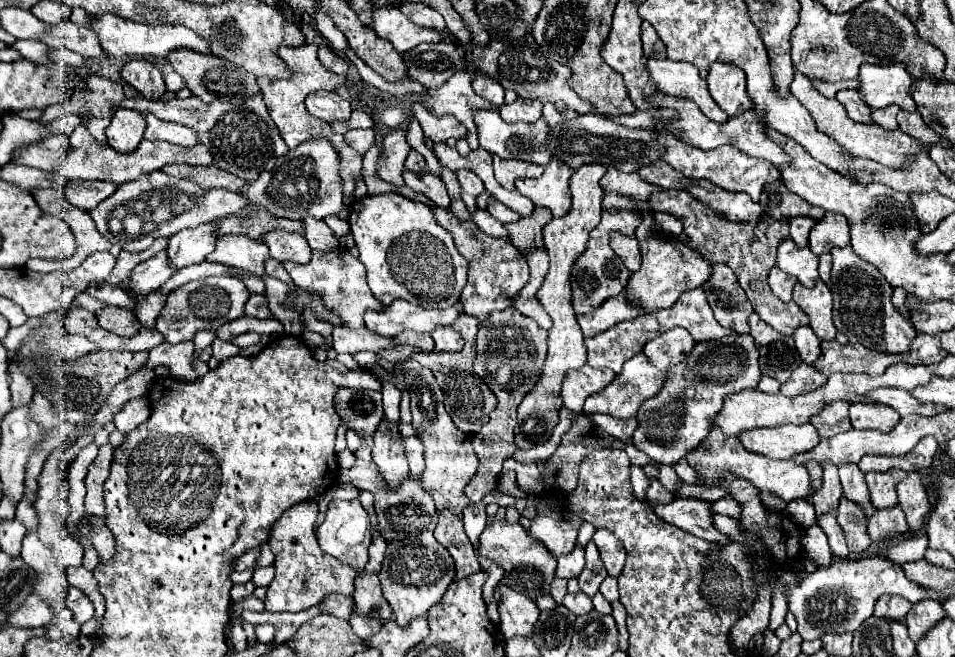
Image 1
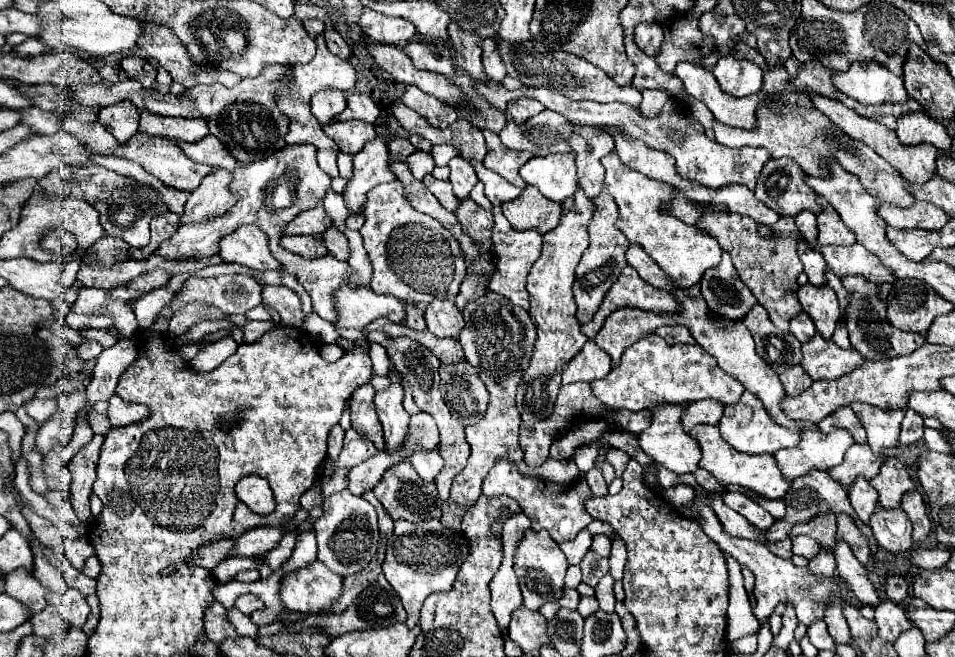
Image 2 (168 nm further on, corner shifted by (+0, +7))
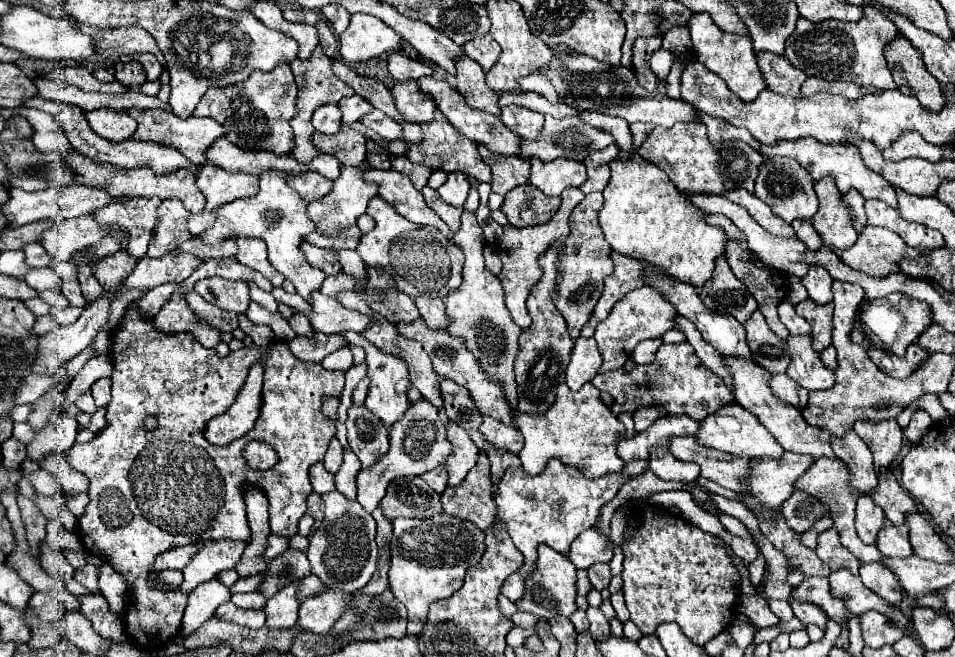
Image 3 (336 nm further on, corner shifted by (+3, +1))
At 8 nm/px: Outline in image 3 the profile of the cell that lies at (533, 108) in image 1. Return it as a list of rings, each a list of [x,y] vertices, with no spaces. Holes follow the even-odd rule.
[[[505,106],[501,120],[511,128],[515,134],[519,134],[525,140],[535,140],[541,138],[541,128],[543,128],[543,114],[527,110],[523,106]]]

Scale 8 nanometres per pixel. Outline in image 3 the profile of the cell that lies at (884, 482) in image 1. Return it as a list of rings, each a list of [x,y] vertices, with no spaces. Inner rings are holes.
[[[883,468],[879,472],[879,486],[871,492],[871,498],[879,508],[883,508],[887,520],[891,520],[895,526],[905,524],[905,514],[917,512],[917,504],[913,502],[909,492],[899,486],[889,468]]]

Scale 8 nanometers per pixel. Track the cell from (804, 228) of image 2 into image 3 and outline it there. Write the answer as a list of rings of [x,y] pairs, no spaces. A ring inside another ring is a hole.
[[[795,220],[791,226],[795,228],[797,238],[803,240],[803,242],[807,244],[807,248],[811,248],[811,250],[819,250],[819,248],[823,246],[821,236],[815,232],[815,228],[813,228],[813,224],[811,224],[809,220]]]

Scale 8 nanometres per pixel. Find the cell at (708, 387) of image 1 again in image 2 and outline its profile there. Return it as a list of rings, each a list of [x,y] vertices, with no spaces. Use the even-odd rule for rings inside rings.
[[[662,404],[662,406],[654,406],[654,410],[650,410],[652,412],[650,428],[646,428],[642,434],[638,434],[640,448],[648,456],[652,456],[658,464],[662,464],[668,470],[672,470],[674,474],[694,472],[698,468],[698,460],[702,456],[702,452],[698,450],[698,442],[694,442],[690,432],[686,432],[684,426],[682,426],[682,414],[684,414],[686,406],[688,404],[678,404],[678,406]]]

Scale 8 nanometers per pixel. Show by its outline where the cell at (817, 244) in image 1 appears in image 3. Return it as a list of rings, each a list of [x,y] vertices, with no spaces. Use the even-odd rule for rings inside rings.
[[[825,176],[815,182],[815,192],[819,200],[819,210],[813,216],[813,226],[823,238],[823,246],[827,248],[851,248],[859,238],[855,226],[851,224],[851,212],[847,212],[847,204],[843,204],[843,194],[835,188],[835,178]]]

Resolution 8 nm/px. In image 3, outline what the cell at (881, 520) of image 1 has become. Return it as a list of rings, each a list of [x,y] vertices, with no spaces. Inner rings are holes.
[[[887,522],[877,536],[877,548],[883,556],[897,556],[897,558],[911,556],[913,548],[909,544],[909,528],[905,524],[893,526],[891,522]]]

